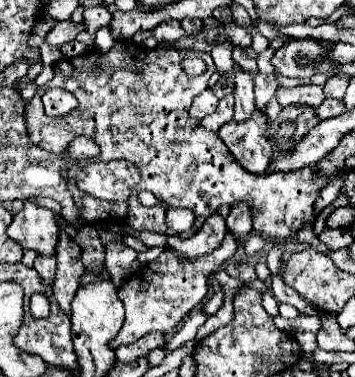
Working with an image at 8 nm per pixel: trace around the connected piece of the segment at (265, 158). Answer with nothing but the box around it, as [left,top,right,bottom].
[219,111,271,173]

